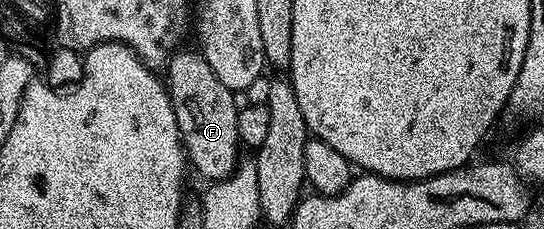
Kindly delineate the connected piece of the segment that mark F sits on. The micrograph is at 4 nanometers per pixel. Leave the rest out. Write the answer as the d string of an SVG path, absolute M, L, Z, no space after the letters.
M178 48L169 58L167 66L167 88L181 132L181 144L185 146L188 164L197 168L199 176L206 177L206 182L209 183L222 181L236 171L239 164L237 152L242 152L243 149L237 126L239 101L233 98L236 97L234 90L219 83L204 52L196 48L185 48Z

